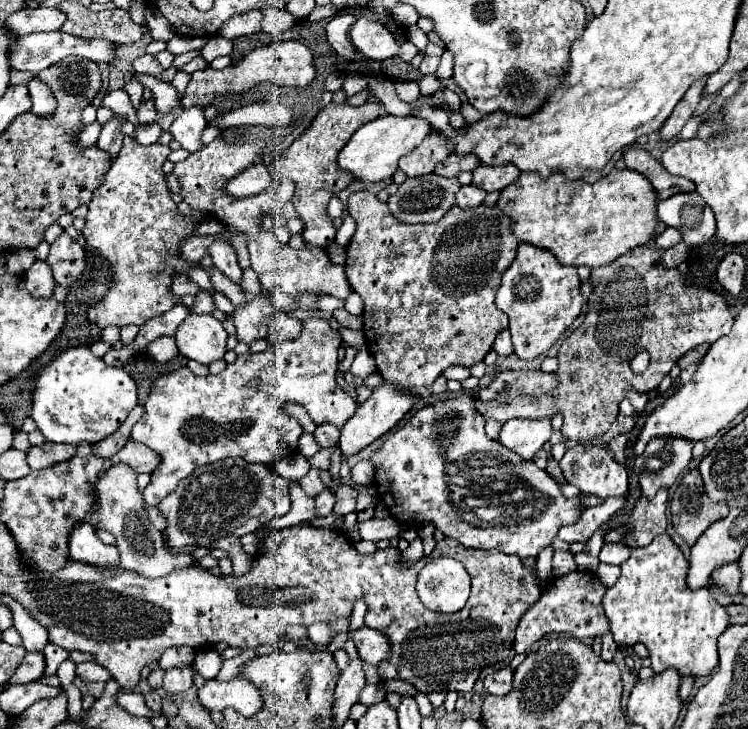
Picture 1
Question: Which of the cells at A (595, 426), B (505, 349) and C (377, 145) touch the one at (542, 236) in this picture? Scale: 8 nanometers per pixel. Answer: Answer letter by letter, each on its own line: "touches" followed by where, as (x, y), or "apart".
A: touches (619, 256)
B: apart
C: apart

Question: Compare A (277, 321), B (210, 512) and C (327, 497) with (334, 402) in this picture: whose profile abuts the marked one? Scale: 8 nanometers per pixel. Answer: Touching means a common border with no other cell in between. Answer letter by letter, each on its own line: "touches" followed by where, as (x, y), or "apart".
A: touches (290, 339)
B: touches (213, 462)
C: apart

